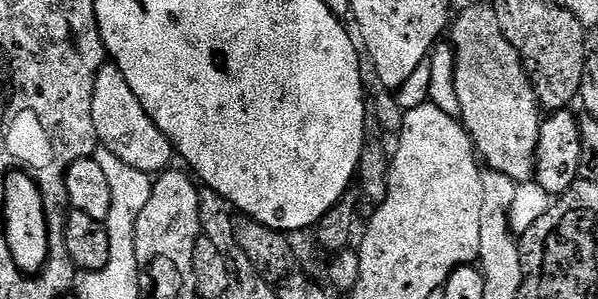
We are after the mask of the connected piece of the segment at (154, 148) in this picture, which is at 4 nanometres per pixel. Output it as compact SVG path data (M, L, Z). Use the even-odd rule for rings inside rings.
M113 61L103 63L98 70L92 99L92 119L96 125L99 144L134 169L161 173L171 166L170 158L175 158L176 155L173 143L154 124L140 97L132 91L132 85L128 85L124 73Z

